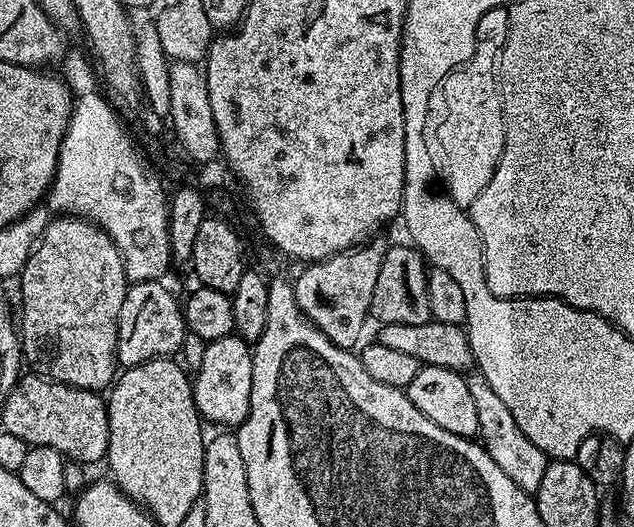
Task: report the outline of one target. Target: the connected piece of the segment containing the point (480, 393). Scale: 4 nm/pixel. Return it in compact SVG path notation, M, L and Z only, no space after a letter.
M473 371L468 374L467 380L471 387L471 399L475 399L475 411L479 411L480 444L485 446L491 459L499 463L499 467L507 474L507 479L515 483L515 487L530 495L540 494L543 479L551 469L551 458L539 451L539 447L535 447L535 443L531 443L531 439L523 435L523 431L519 431L519 423L515 423L507 403L503 403L503 399L499 399L499 395L491 391L491 383L485 381L485 376L479 371Z

